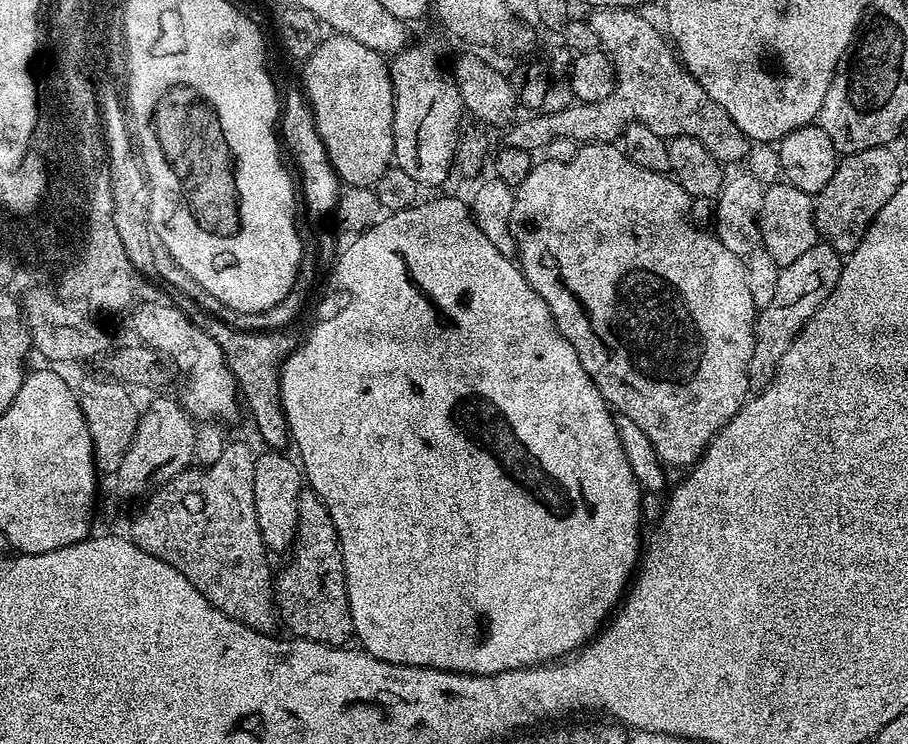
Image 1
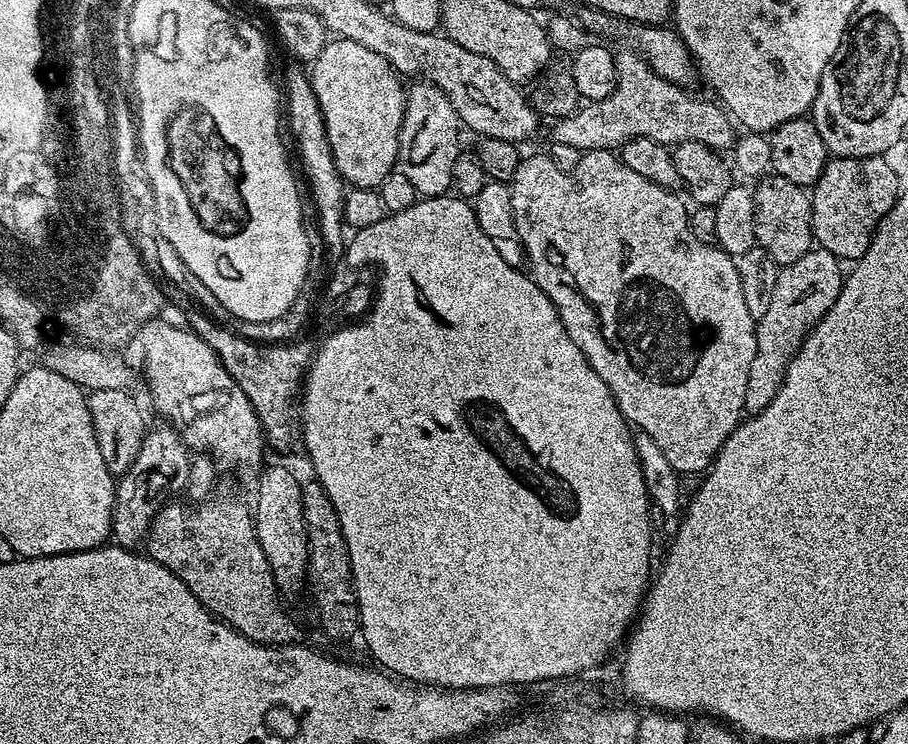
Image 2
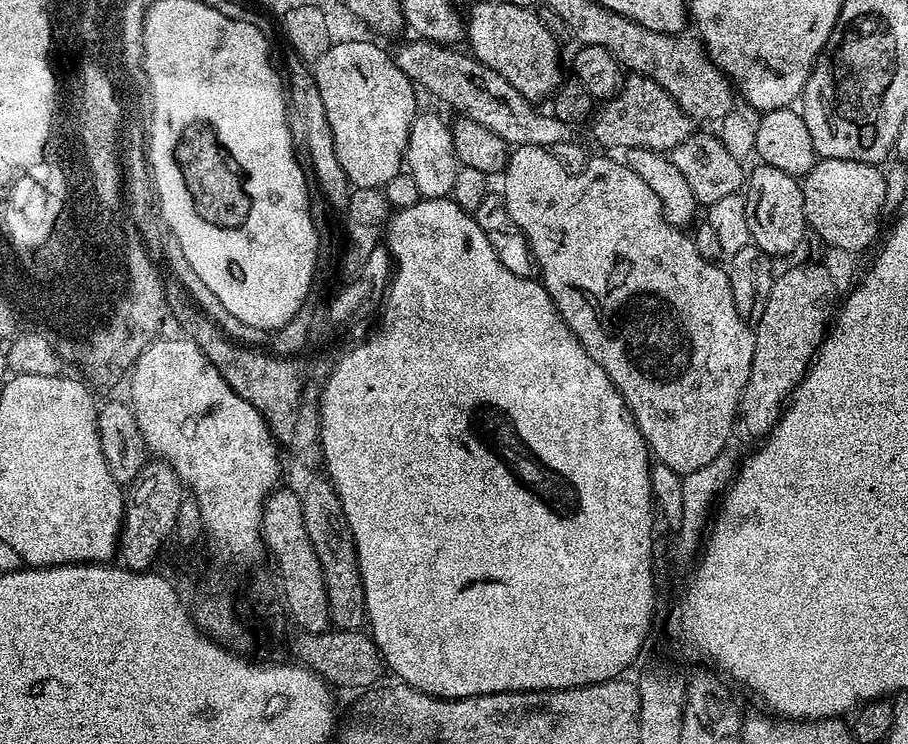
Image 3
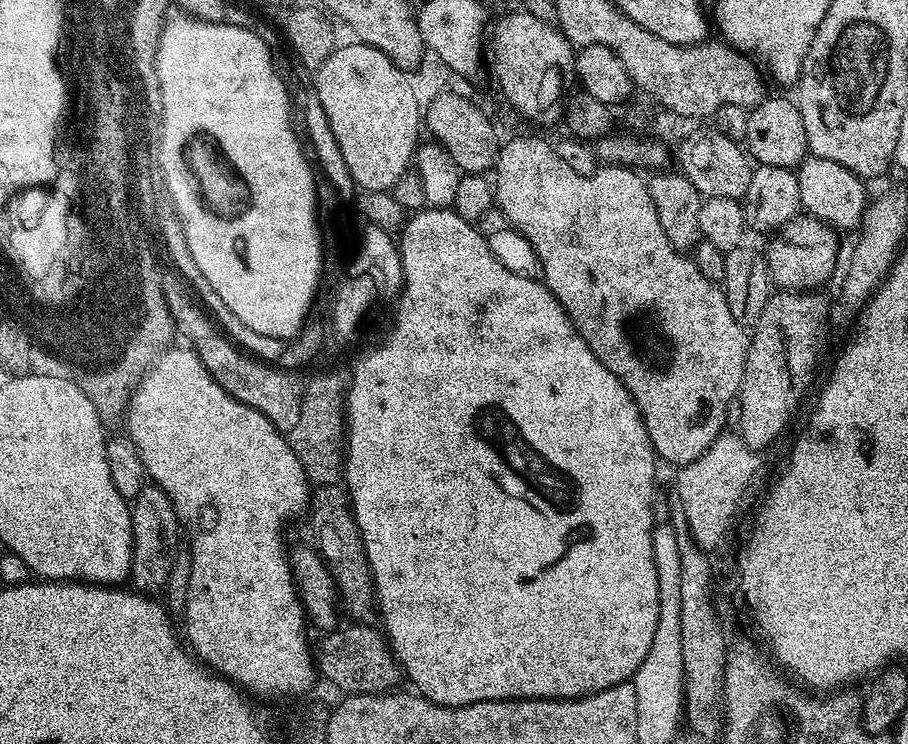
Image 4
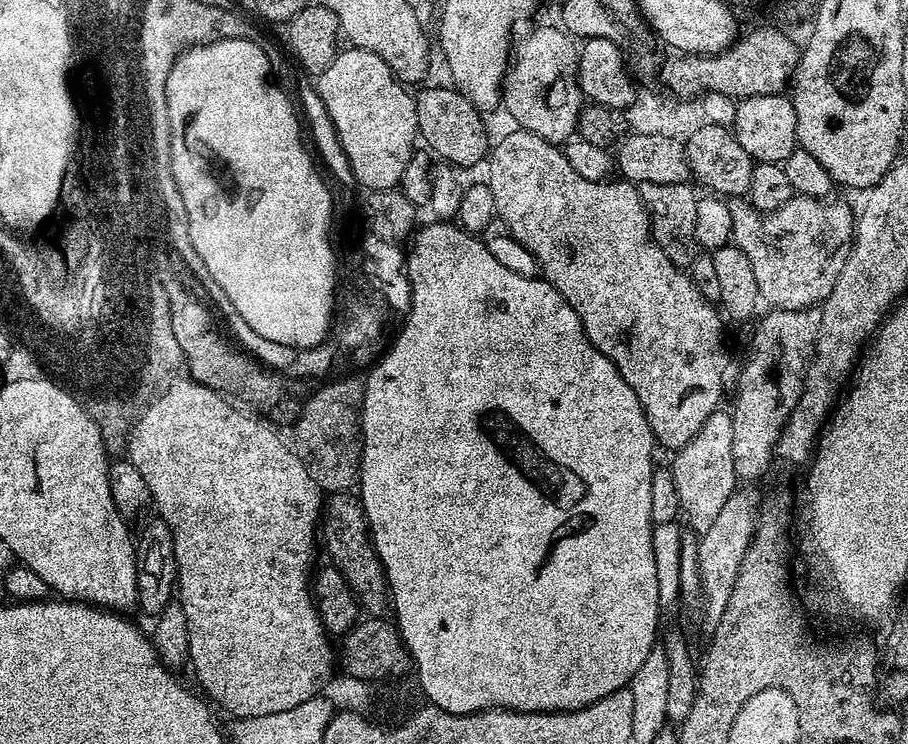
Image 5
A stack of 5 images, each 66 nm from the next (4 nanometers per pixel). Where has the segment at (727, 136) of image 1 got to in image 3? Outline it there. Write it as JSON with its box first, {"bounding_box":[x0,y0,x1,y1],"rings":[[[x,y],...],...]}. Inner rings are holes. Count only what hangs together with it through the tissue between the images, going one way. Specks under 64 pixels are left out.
{"bounding_box":[590,74,694,154],"rings":[[[635,74],[629,75],[625,79],[620,91],[612,99],[603,101],[602,106],[595,109],[594,115],[590,120],[591,124],[592,136],[604,147],[601,148],[604,150],[612,150],[608,148],[620,148],[619,150],[649,148],[655,152],[668,154],[671,153],[674,146],[678,146],[678,142],[685,140],[694,131],[692,117],[682,111],[674,97],[666,94],[666,90],[662,90],[662,86],[658,86],[658,82]]]}

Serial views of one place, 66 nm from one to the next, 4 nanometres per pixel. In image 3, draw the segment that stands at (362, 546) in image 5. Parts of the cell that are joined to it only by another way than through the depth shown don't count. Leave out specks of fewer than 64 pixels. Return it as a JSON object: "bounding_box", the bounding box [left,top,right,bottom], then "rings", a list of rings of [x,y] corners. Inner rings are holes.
{"bounding_box":[300,480,365,632],"rings":[[[312,480],[300,492],[302,518],[306,518],[306,534],[312,548],[318,554],[322,574],[326,582],[326,598],[332,597],[332,617],[337,629],[342,632],[357,632],[362,626],[361,613],[365,609],[364,587],[362,586],[358,554],[354,538],[342,510],[342,502],[334,490],[331,480]]]}

